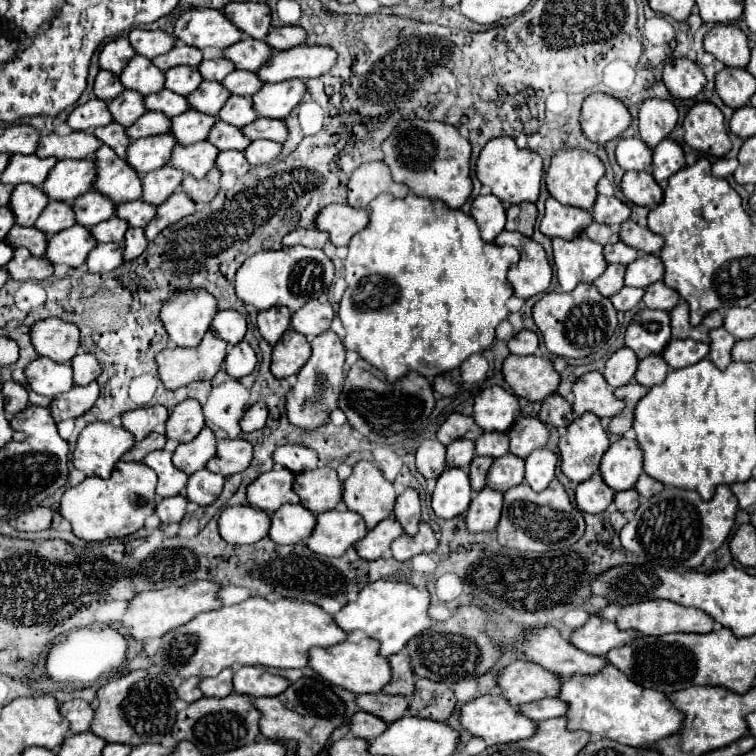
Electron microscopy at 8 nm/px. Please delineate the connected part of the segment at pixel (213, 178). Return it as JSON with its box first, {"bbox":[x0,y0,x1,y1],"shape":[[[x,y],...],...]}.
{"bbox":[181,167,221,203],"shape":[[[213,167],[203,179],[195,179],[187,175],[181,187],[195,203],[209,203],[219,193],[219,179],[221,179],[221,171]]]}

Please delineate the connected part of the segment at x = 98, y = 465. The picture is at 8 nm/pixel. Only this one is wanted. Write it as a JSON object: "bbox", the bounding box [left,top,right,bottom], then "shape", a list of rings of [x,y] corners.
{"bbox":[73,421,135,479],"shape":[[[95,421],[89,427],[83,429],[83,433],[77,439],[77,447],[73,451],[73,465],[77,469],[81,469],[87,477],[89,475],[97,475],[101,479],[107,479],[115,467],[115,463],[119,461],[119,457],[129,451],[135,445],[135,437],[125,431],[123,427],[115,427],[111,423],[103,423],[103,421]]]}

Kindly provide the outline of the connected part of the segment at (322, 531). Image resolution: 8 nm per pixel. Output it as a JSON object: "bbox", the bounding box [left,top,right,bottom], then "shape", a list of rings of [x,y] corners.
{"bbox":[307,509,365,557],"shape":[[[333,509],[317,515],[317,525],[307,539],[309,549],[327,557],[341,557],[347,547],[365,537],[365,521],[349,509]]]}

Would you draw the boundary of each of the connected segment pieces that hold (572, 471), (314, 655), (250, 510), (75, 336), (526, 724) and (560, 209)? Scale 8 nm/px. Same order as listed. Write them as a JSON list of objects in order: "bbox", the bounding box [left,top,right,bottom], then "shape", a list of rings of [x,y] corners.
[{"bbox":[559,413,609,483],"shape":[[[583,413],[559,439],[563,475],[573,483],[589,479],[599,469],[599,461],[607,447],[609,439],[599,423],[599,417],[593,413]]]},{"bbox":[309,637,391,695],"shape":[[[365,637],[357,643],[345,641],[341,645],[333,645],[329,649],[319,649],[317,647],[317,649],[311,649],[311,653],[309,653],[309,667],[315,669],[331,685],[349,689],[355,695],[381,693],[383,687],[389,685],[391,669],[389,669],[389,661],[379,655],[379,647],[381,647],[381,643],[373,641],[371,637]]]},{"bbox":[219,505,269,545],"shape":[[[249,505],[225,507],[219,515],[219,533],[227,543],[247,545],[263,539],[269,531],[269,515]]]},{"bbox":[29,317,79,363],"shape":[[[57,317],[37,321],[35,325],[31,325],[29,335],[39,355],[59,363],[71,361],[79,347],[79,329],[73,323],[61,321]]]},{"bbox":[461,695,537,745],"shape":[[[483,695],[475,701],[465,703],[461,707],[461,725],[475,737],[485,739],[487,745],[523,741],[525,737],[533,735],[533,729],[537,729],[535,721],[529,721],[523,713],[517,713],[517,707],[509,705],[509,701],[505,701],[505,697],[501,695]]]},{"bbox":[541,197,593,239],"shape":[[[553,197],[545,203],[545,215],[541,219],[541,233],[547,237],[561,237],[561,239],[575,239],[583,233],[583,229],[593,223],[591,213],[579,207],[561,205]]]}]

